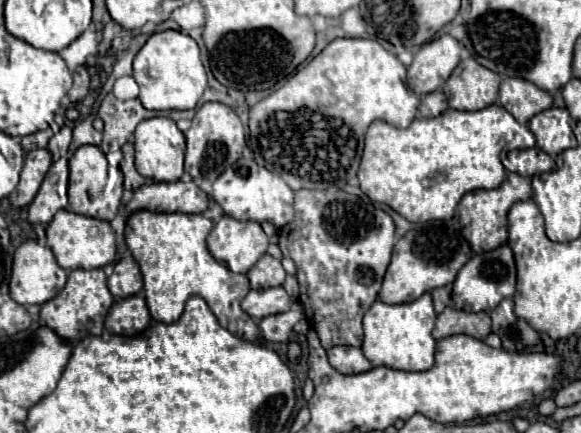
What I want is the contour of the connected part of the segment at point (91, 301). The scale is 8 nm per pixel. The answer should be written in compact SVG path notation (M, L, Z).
M74 269L68 275L66 287L50 301L40 307L38 325L50 327L58 337L68 343L76 343L86 335L100 335L104 329L104 319L108 309L114 305L114 297L106 285L106 273L102 269Z

